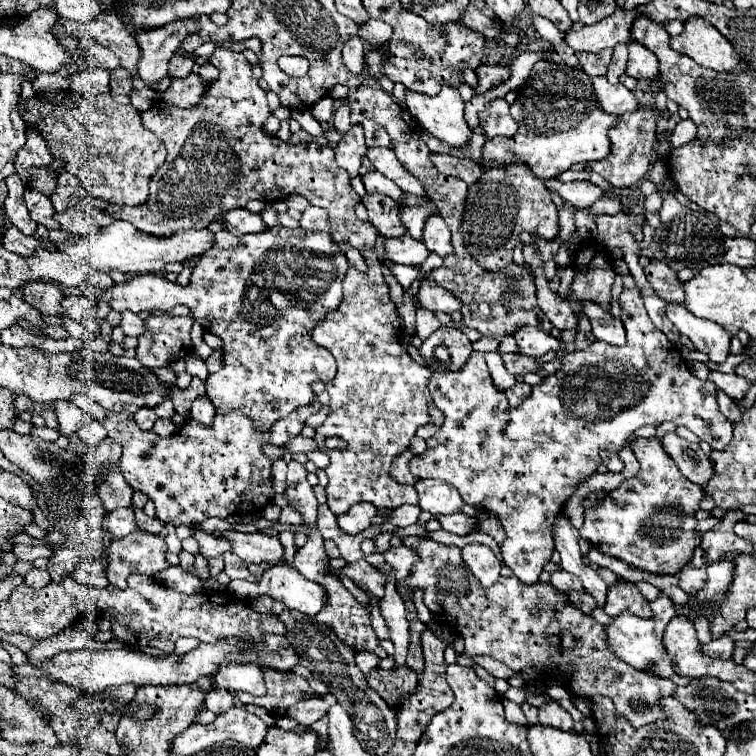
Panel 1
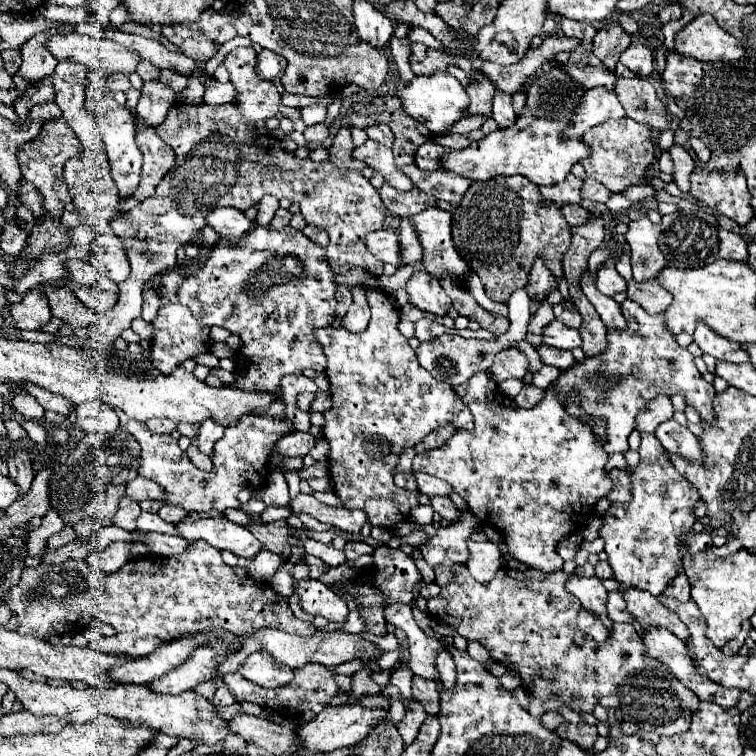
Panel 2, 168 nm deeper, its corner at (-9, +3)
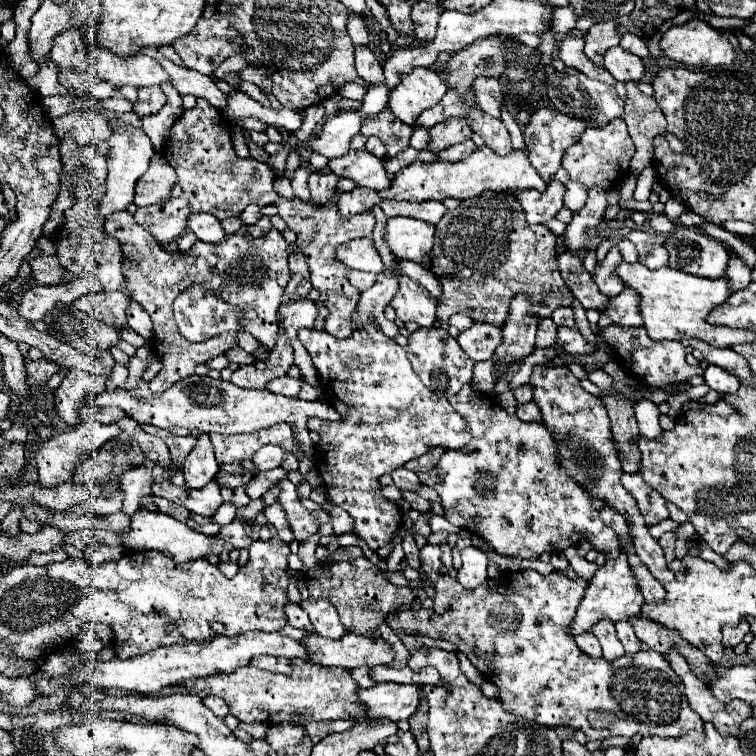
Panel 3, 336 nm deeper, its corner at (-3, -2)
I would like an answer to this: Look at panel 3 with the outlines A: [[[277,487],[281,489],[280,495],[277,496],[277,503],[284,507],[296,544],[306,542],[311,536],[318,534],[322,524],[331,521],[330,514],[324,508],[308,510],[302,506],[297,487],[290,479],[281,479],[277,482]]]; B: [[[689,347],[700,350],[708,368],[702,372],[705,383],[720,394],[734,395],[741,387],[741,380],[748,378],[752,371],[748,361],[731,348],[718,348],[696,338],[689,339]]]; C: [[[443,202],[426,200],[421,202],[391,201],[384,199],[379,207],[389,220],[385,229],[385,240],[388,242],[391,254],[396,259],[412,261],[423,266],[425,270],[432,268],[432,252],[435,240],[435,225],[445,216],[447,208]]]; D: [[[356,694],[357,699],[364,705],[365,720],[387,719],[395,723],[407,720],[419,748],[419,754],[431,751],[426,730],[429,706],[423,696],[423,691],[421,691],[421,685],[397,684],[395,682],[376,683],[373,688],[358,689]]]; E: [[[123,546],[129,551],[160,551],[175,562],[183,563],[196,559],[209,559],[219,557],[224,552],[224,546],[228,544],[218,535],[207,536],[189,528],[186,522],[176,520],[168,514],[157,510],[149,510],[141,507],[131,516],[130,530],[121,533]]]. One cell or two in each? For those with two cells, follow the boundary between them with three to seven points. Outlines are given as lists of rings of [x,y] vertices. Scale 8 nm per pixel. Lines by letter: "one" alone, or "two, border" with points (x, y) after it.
A: one
B: two, border (708, 365), (719, 366), (729, 371), (740, 381)
C: two, border (389, 219), (397, 215), (416, 217), (434, 225)
D: two, border (420, 690), (418, 692), (418, 705), (407, 721)
E: one

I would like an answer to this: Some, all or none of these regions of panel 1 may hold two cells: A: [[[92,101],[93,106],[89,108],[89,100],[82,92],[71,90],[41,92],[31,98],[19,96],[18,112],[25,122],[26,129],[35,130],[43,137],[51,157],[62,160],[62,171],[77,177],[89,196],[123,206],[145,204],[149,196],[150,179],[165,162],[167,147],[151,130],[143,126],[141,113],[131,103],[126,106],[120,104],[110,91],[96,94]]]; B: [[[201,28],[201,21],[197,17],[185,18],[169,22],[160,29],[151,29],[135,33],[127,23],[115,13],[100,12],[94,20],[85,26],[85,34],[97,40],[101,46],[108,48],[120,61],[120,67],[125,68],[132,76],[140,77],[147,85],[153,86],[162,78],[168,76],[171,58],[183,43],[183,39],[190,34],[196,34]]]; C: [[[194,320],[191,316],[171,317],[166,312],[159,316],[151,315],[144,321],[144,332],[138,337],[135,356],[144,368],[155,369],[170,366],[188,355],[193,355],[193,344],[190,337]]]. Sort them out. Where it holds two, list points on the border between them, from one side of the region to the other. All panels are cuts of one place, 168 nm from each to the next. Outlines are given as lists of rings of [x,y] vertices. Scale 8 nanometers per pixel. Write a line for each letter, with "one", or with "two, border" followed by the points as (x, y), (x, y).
A: one
B: two, border (129, 28), (129, 32), (140, 48), (140, 56), (135, 69), (137, 75)
C: one

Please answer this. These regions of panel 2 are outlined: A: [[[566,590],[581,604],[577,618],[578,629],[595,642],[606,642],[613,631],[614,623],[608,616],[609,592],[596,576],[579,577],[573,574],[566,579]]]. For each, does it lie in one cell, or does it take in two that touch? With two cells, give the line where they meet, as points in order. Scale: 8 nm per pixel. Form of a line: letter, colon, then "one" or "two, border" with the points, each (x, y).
A: two, border (581, 607), (584, 606), (610, 633)

